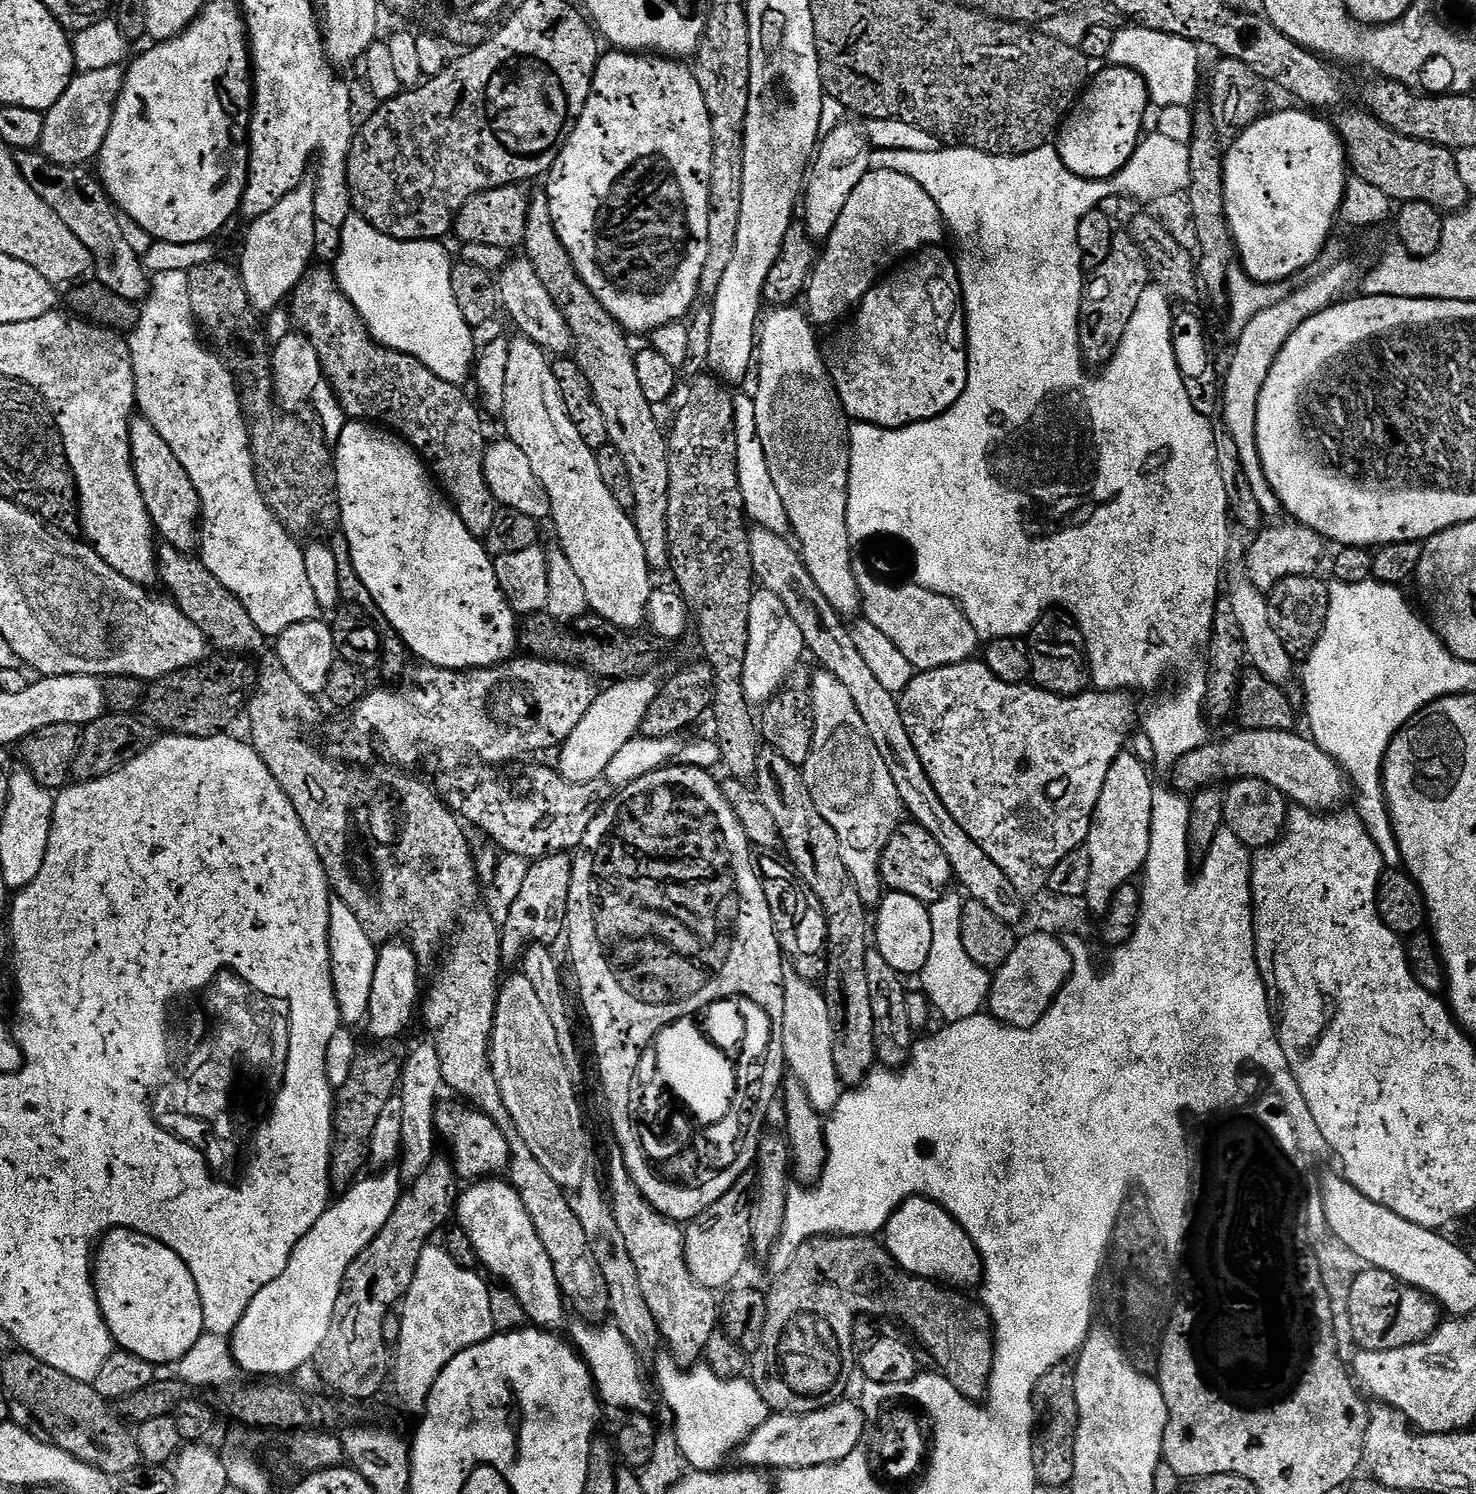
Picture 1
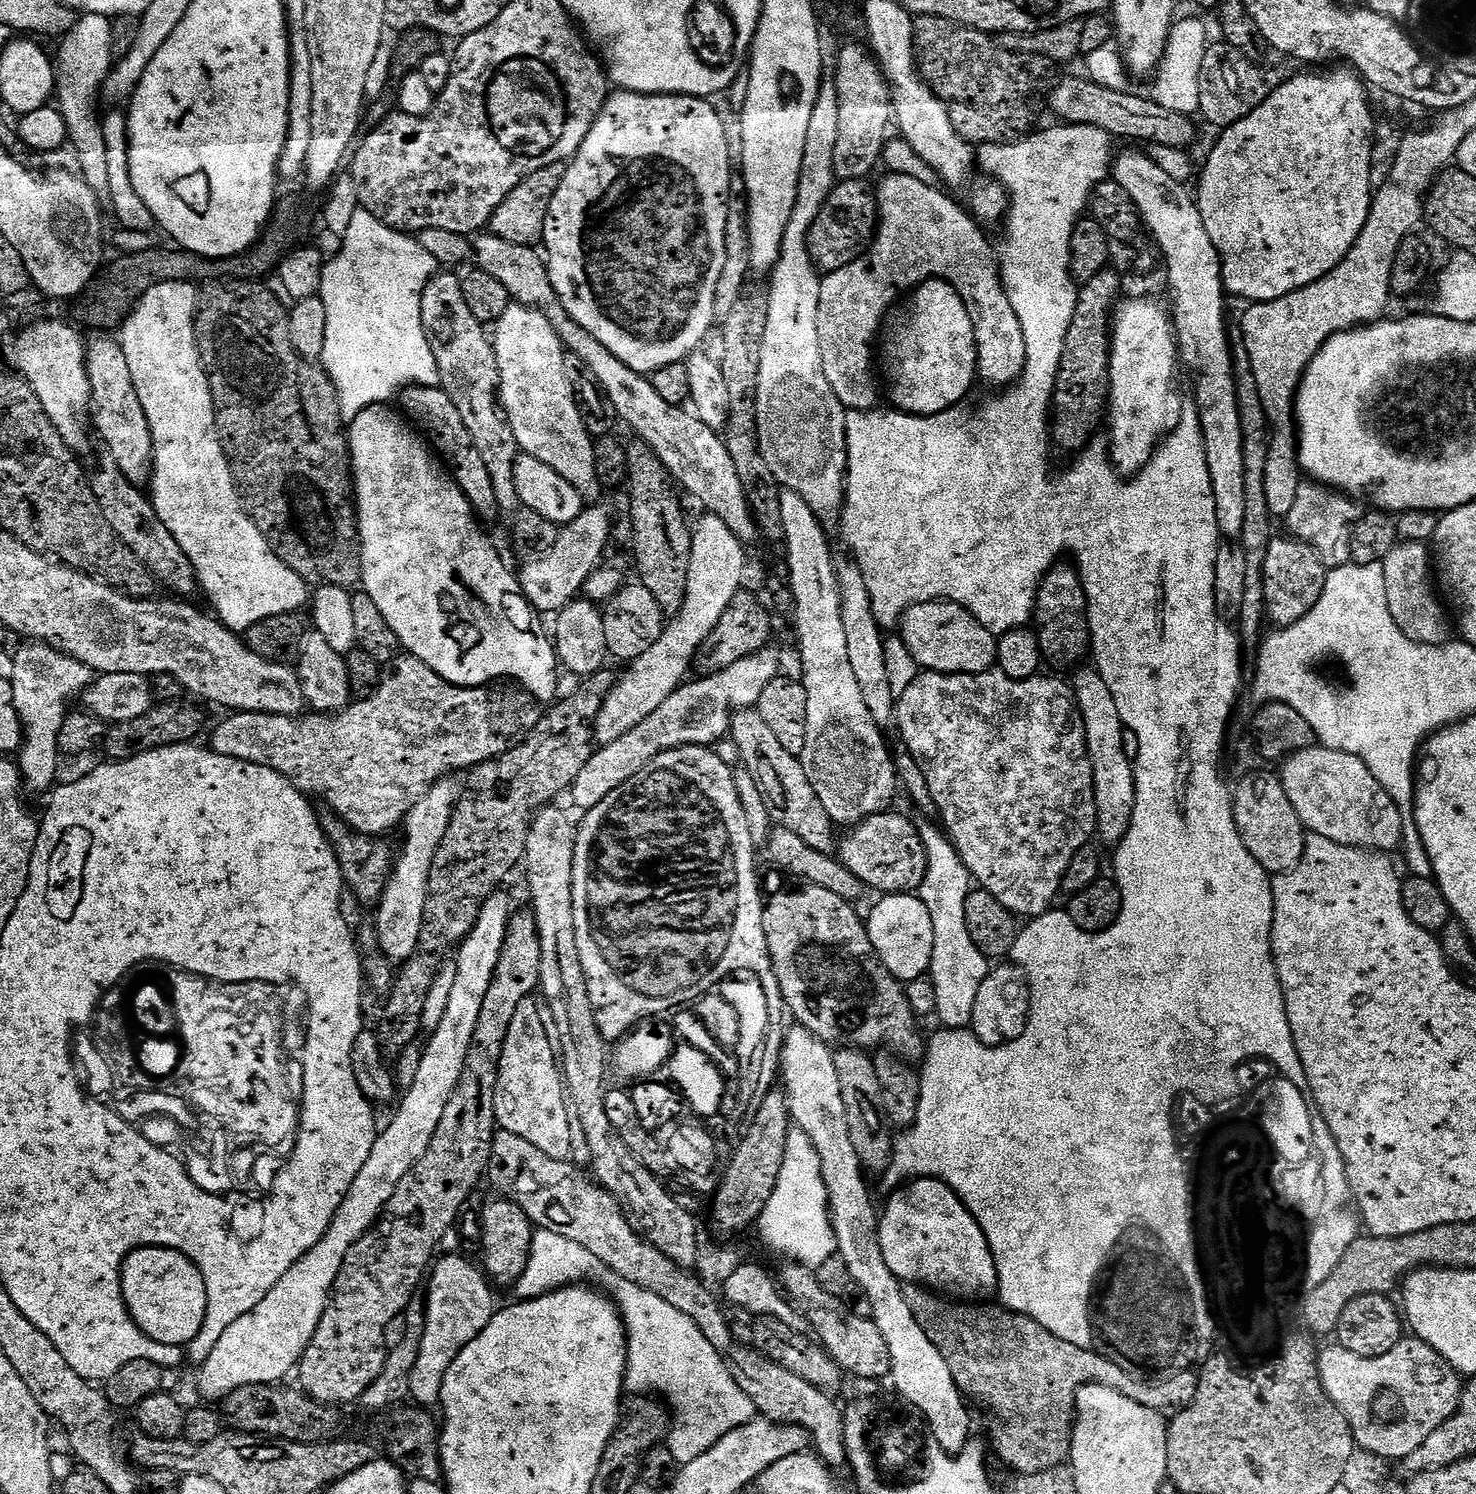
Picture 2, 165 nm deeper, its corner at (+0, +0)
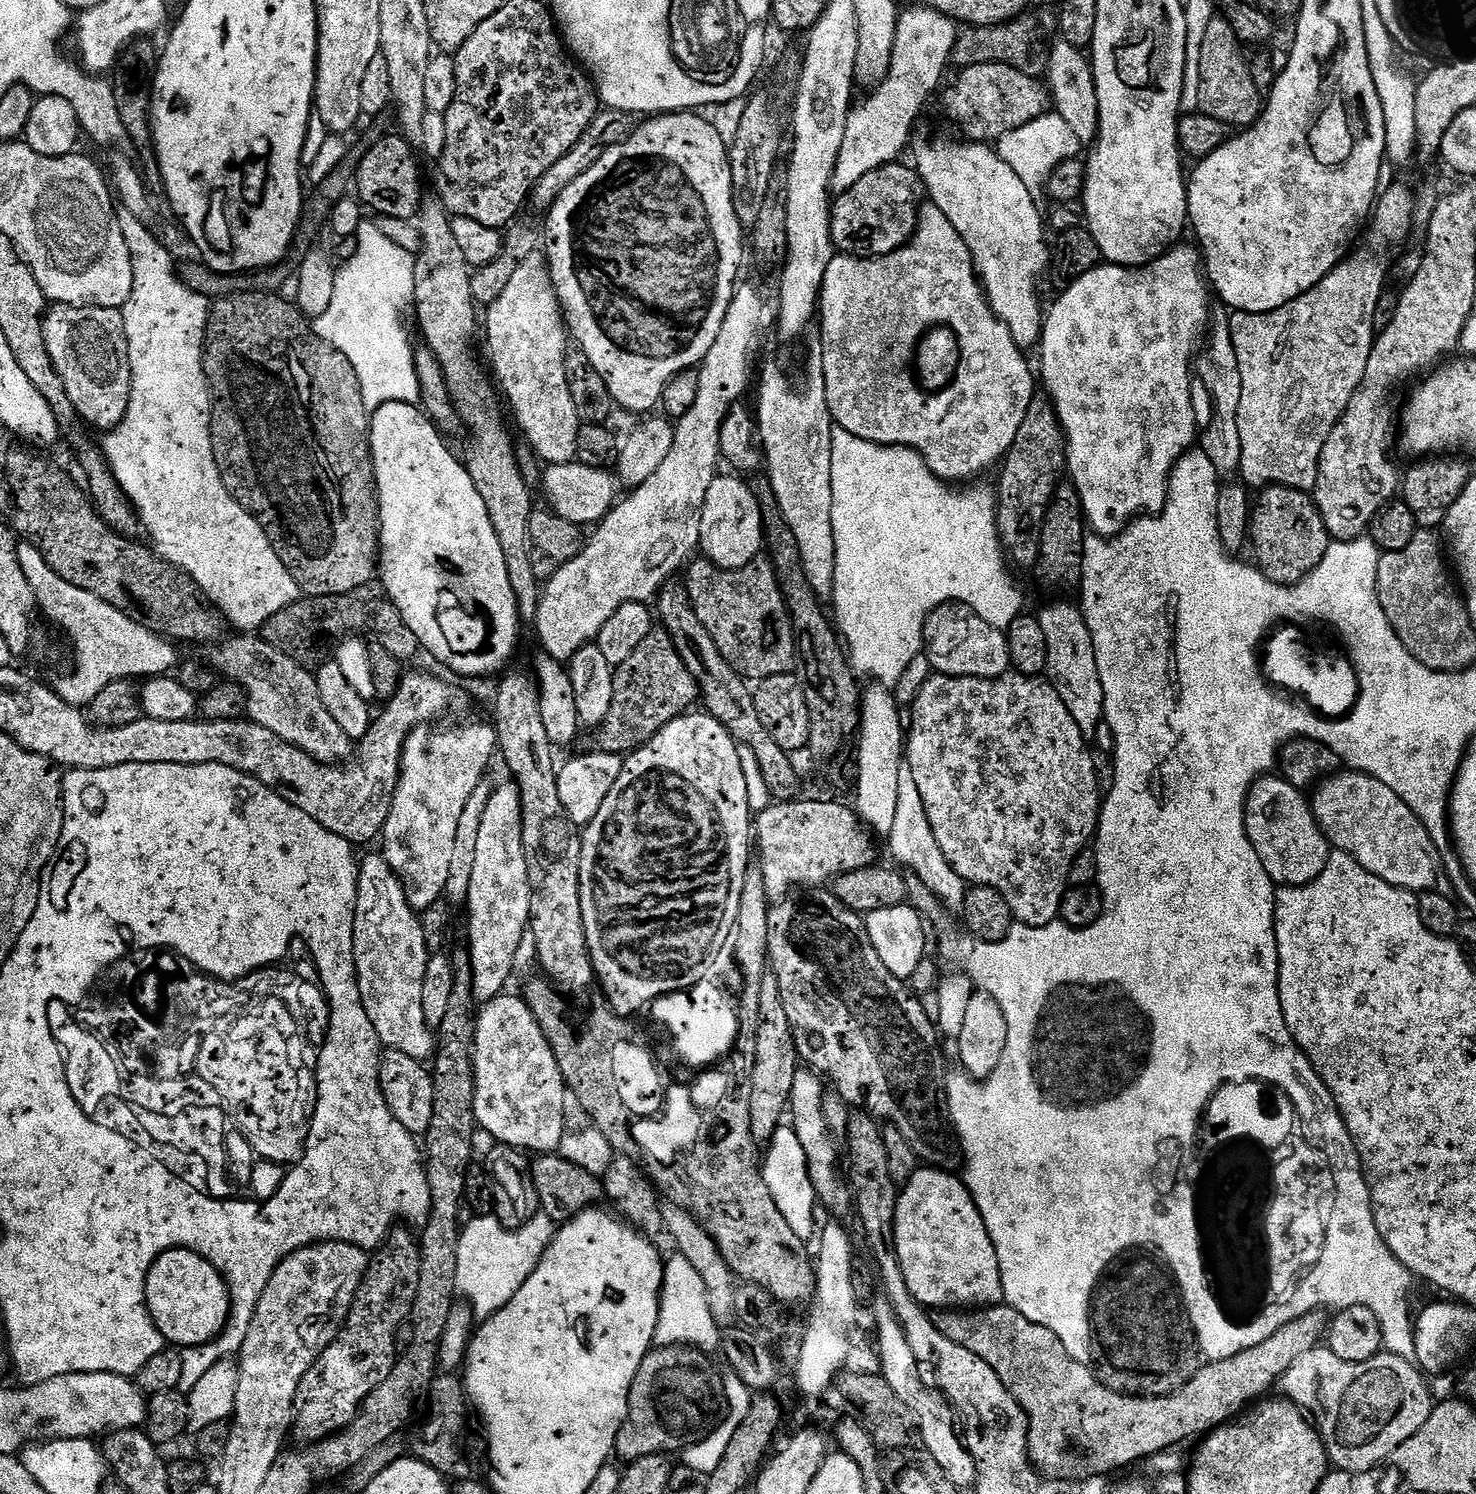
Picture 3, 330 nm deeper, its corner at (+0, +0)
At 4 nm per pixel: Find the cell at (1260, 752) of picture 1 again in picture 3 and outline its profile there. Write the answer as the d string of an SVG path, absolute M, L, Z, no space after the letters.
M1341 770L1323 781L1315 789L1314 795L1310 800L1312 813L1316 815L1318 826L1335 851L1350 854L1362 866L1366 866L1370 874L1390 882L1390 886L1405 888L1417 894L1449 891L1448 872L1438 854L1438 846L1434 846L1426 826L1416 817L1414 810L1410 810L1408 802L1401 798L1399 792L1386 786L1386 782L1378 782L1378 778L1364 772Z

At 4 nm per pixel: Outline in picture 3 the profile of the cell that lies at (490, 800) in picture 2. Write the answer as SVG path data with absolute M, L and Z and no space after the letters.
M653 630L649 636L642 638L638 650L634 650L626 662L615 665L614 671L614 702L610 706L610 714L606 714L603 724L598 728L598 748L602 752L635 752L650 742L650 738L654 738L662 726L685 715L695 705L692 703L701 699L694 674L686 670L686 662L682 662L674 642L663 630Z

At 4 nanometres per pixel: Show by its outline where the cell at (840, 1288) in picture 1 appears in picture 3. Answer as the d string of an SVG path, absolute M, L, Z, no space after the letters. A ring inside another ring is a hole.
M997 1306L979 1310L936 1310L931 1313L934 1326L938 1326L938 1330L946 1334L950 1342L966 1346L970 1354L978 1354L978 1358L982 1358L986 1366L990 1366L994 1374L998 1374L998 1378L1002 1378L1006 1390L1014 1394L1028 1416L1028 1458L1037 1473L1045 1477L1072 1476L1075 1472L1110 1472L1114 1468L1124 1468L1135 1460L1147 1461L1160 1452L1175 1449L1180 1446L1176 1444L1183 1440L1195 1441L1229 1423L1253 1402L1268 1394L1263 1392L1270 1391L1275 1384L1277 1387L1283 1381L1286 1370L1290 1370L1290 1366L1298 1362L1298 1358L1321 1347L1326 1336L1324 1316L1325 1313L1320 1310L1308 1312L1294 1322L1286 1322L1286 1326L1282 1326L1278 1334L1270 1334L1266 1342L1258 1342L1258 1346L1250 1346L1250 1350L1234 1354L1234 1358L1205 1363L1198 1374L1194 1374L1191 1382L1171 1396L1127 1396L1107 1388L1089 1365L1070 1358L1070 1354L1066 1354L1066 1346L1062 1346L1062 1338L1058 1338L1054 1330L1046 1330L1046 1326L1030 1322L1030 1318L1026 1318L1026 1314L1018 1310ZM1071 1444L1077 1444L1091 1456L1071 1456L1068 1453Z

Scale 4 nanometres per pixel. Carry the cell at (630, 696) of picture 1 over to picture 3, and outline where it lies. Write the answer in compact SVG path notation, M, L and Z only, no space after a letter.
M718 474L714 478L714 482L710 482L710 490L706 490L706 502L702 510L702 526L700 527L699 551L720 568L741 568L765 551L764 515L760 509L760 497L754 488L751 488L744 481L747 479L736 474L728 475L732 476Z

